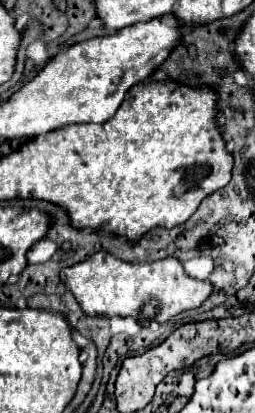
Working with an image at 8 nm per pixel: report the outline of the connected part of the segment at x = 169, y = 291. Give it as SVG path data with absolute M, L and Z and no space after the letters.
M106 251L94 253L86 261L62 269L60 277L76 295L86 315L134 317L144 327L150 321L166 323L178 313L200 307L214 289L210 281L192 279L176 257L166 257L154 263L126 263Z

